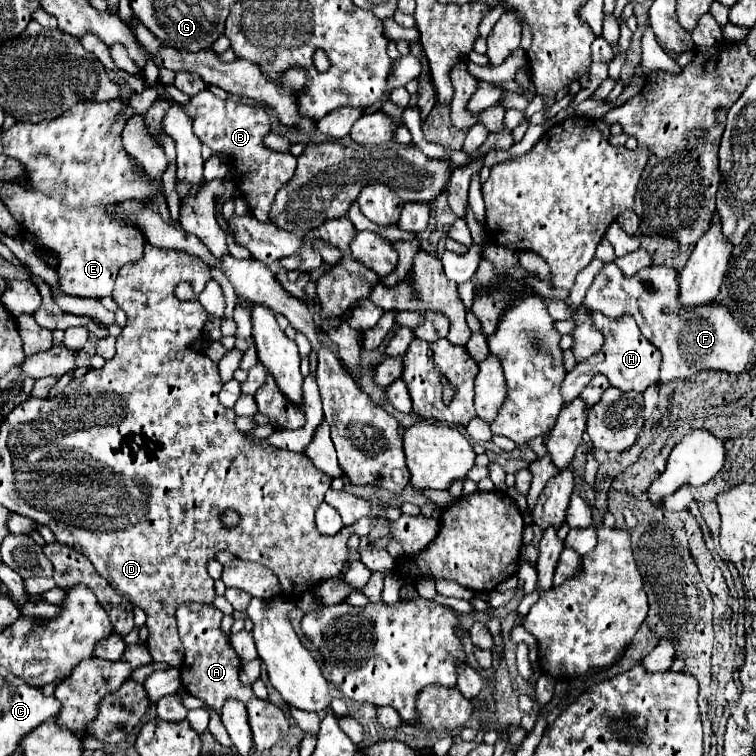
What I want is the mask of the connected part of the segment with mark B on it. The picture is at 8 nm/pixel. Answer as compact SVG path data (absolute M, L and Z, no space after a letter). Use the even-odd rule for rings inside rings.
M209 89L191 97L191 103L183 109L193 119L195 135L203 143L207 143L215 155L225 155L233 159L231 167L239 173L239 179L233 179L239 195L245 197L251 207L251 213L259 221L269 223L269 209L275 199L275 193L293 177L297 159L289 153L277 153L263 147L263 137L271 131L271 119L267 109L259 105L237 103L233 99L217 99Z

